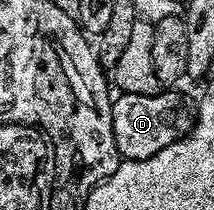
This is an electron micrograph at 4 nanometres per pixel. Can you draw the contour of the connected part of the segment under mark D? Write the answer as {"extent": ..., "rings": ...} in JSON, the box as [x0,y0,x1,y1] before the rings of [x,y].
{"extent":[111,89,196,160],"rings":[[[162,89],[156,95],[121,93],[111,102],[112,137],[123,160],[147,159],[189,135],[196,122],[195,108],[190,108],[185,97],[174,91],[177,90]]]}

